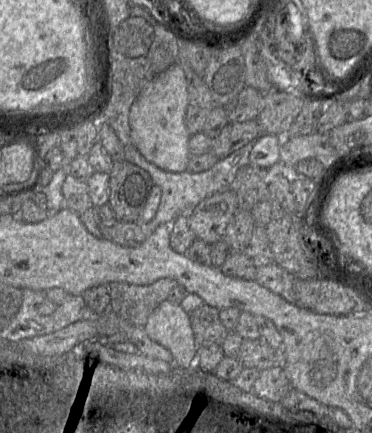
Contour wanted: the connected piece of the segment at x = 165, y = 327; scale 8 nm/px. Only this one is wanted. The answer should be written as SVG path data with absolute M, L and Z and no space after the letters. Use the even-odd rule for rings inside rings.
M162 301L149 315L145 333L173 356L174 365L192 369L196 362L197 342L194 338L190 314L180 304Z

